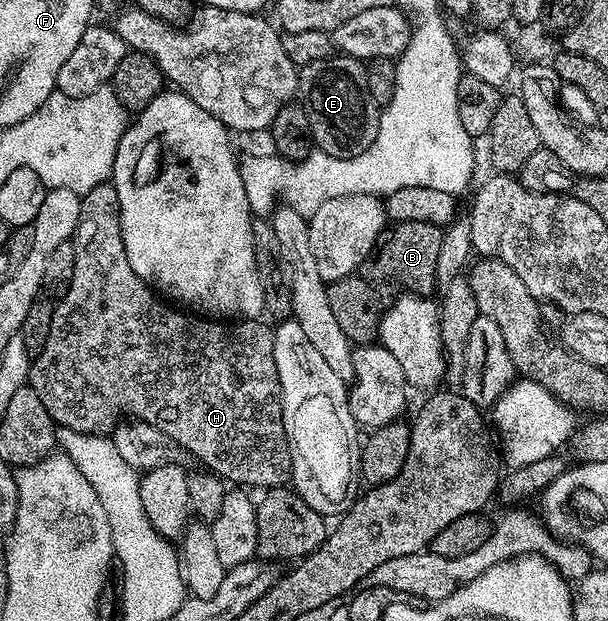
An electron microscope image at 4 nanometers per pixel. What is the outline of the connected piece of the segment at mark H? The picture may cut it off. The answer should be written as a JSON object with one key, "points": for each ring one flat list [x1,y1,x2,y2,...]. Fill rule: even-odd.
{"points":[[114,184,98,185,93,187,93,191,82,194,81,215,75,228,73,244,75,247,73,251,73,283,69,283,69,291,65,291,62,297,58,298,56,305,59,306,51,313,51,322,47,325,47,338,43,341,43,350,39,354,34,354,33,364,30,366,29,384,37,391,41,403,45,403,45,411,49,411,56,426,82,433,107,435,115,429,120,420,118,417,122,412,131,413,135,416,132,418,159,428,170,439,175,440,182,450,190,456,192,453,203,464,200,466,206,467,224,482,234,483,239,487,260,485,260,490,263,491,282,486,291,476,291,452,287,446,287,432,283,426,283,400,281,399,279,372,277,363,273,359,274,332,270,328,266,329,265,326,259,325,263,323,255,319,243,319,238,323,224,323,219,319,204,319,199,315,188,315,160,300,153,292,152,286,141,280,137,271,133,271,133,267,129,267,129,259,125,255,125,243,121,235,119,200]]}

